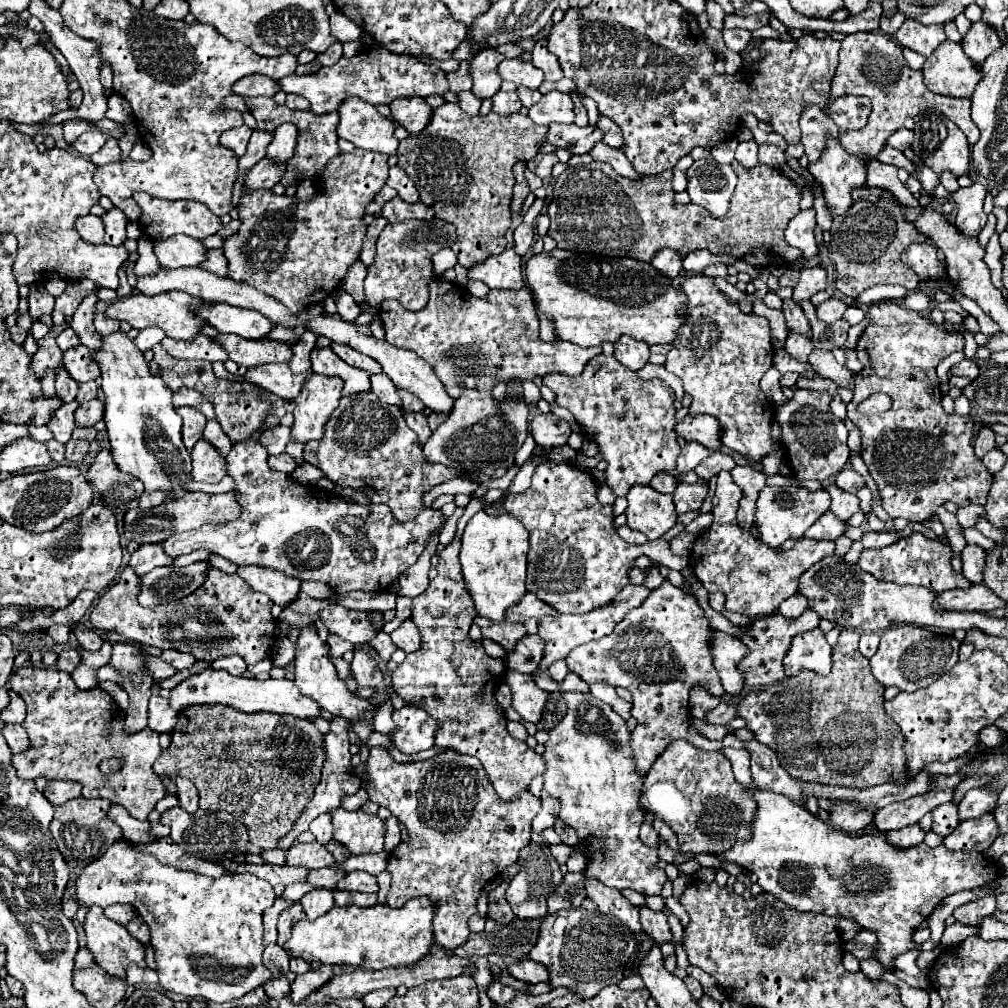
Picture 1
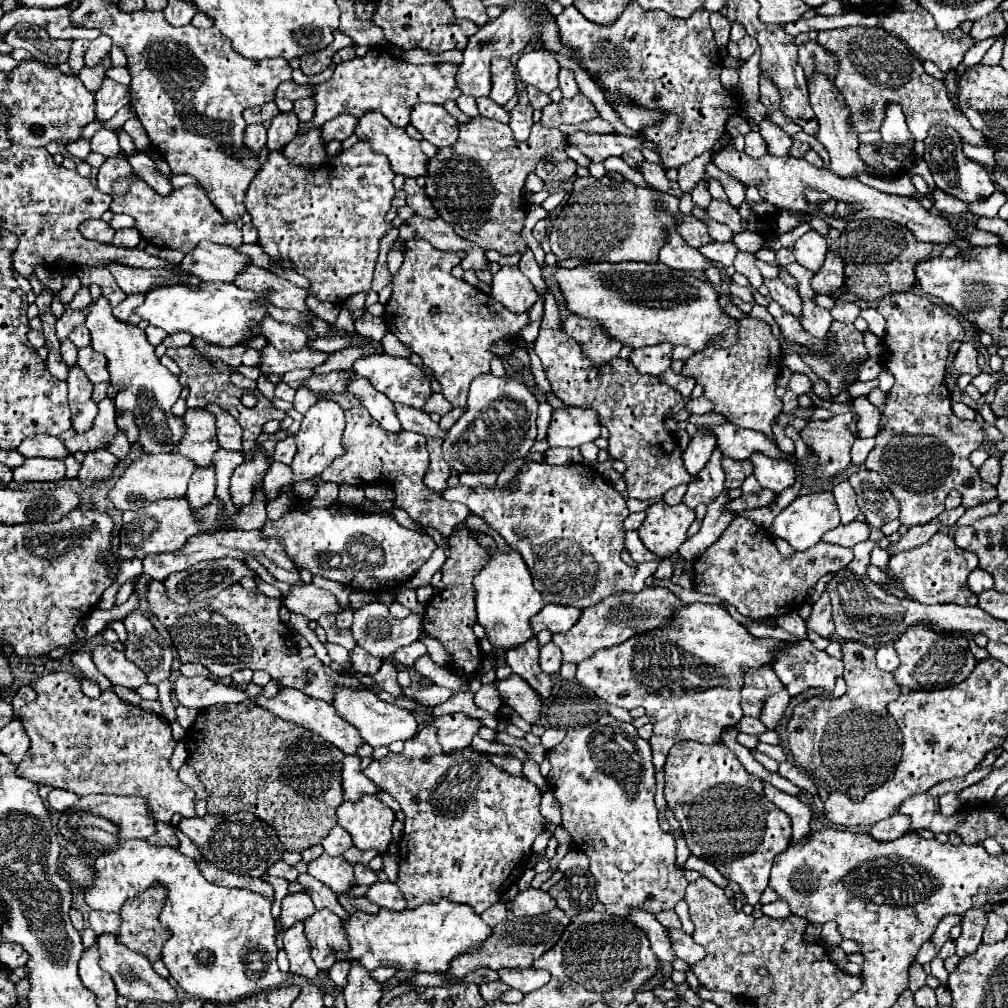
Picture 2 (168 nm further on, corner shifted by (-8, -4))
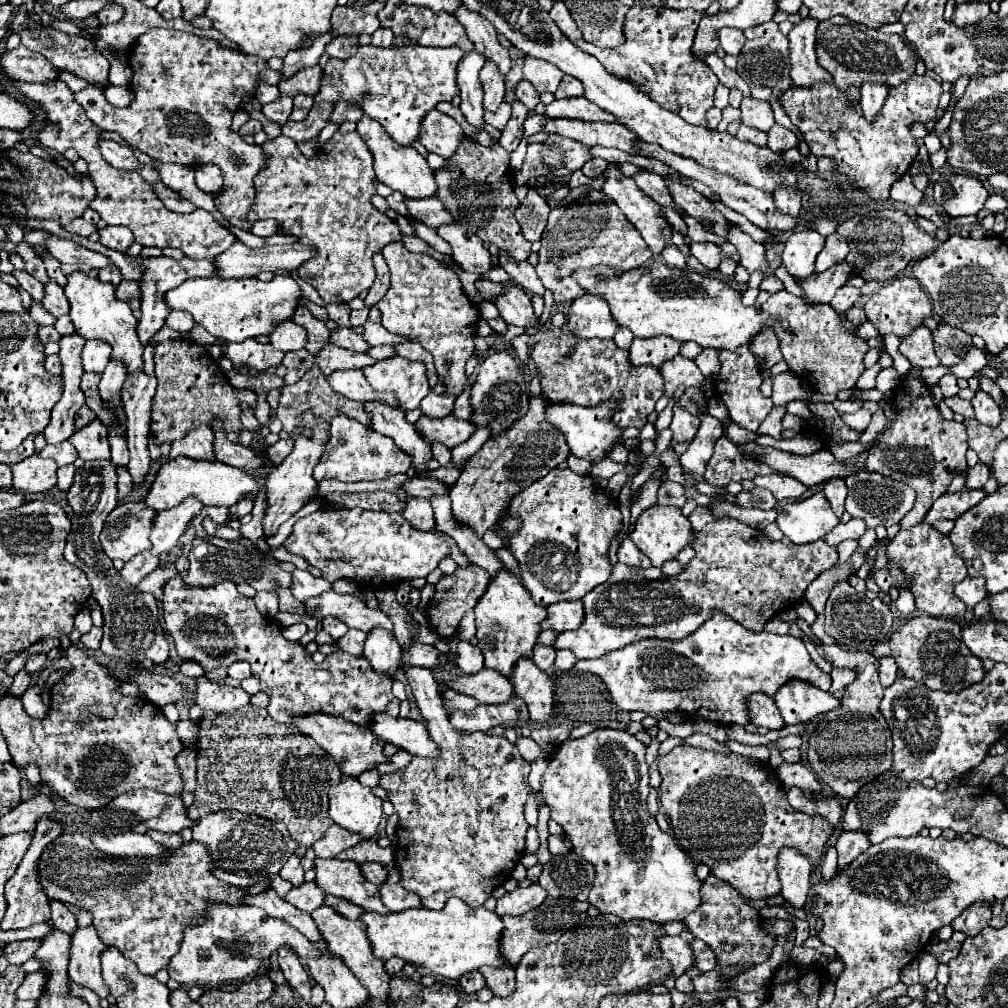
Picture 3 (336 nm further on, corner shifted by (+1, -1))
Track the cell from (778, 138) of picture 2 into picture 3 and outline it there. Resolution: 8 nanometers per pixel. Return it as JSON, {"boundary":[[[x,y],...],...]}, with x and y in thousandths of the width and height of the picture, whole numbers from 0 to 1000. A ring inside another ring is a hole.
{"boundary":[[[738,96],[736,104],[736,122],[748,128],[754,128],[758,132],[762,132],[768,126],[768,114],[766,114],[766,106],[762,100],[752,100],[748,96]]]}

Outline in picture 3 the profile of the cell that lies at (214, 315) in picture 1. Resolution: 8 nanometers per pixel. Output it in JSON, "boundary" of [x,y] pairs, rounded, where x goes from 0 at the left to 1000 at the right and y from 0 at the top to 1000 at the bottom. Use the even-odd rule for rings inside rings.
{"boundary":[[[282,318],[282,320],[276,320],[270,330],[268,330],[268,340],[278,346],[278,348],[294,348],[294,346],[300,346],[302,340],[304,340],[304,328],[290,320],[290,318]]]}

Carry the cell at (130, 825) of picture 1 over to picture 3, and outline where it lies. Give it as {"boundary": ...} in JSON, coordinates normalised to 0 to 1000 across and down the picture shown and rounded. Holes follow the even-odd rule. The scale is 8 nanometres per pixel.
{"boundary":[[[147,824],[147,828],[153,832],[153,834],[157,834],[159,838],[163,838],[163,840],[167,840],[169,844],[175,844],[177,840],[181,840],[181,830],[179,828],[175,828],[175,826],[171,826],[171,828],[163,828],[163,826],[155,826],[155,824]]]}

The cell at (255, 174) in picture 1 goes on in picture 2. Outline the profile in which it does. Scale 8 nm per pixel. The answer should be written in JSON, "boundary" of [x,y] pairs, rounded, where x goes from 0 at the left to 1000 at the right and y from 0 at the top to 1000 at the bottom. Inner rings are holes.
{"boundary":[[[314,127],[305,129],[303,133],[295,133],[291,137],[291,141],[287,141],[281,147],[281,151],[287,159],[291,159],[299,165],[307,165],[307,163],[318,165],[324,157],[322,141],[318,141],[318,129],[314,129]]]}

